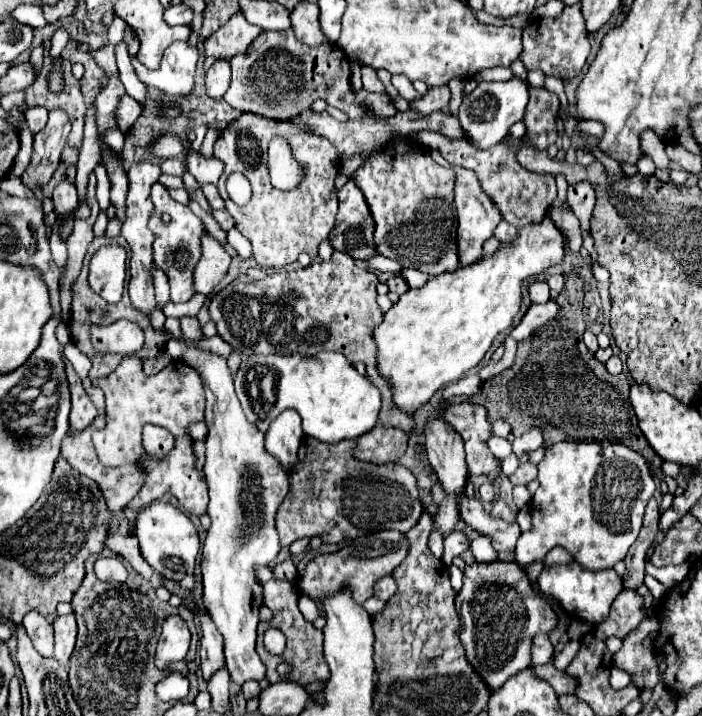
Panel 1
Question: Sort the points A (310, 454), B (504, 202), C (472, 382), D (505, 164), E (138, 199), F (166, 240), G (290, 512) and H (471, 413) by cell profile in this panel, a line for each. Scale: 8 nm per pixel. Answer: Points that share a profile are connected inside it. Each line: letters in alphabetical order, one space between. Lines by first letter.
A G
B D
C
E
F
H

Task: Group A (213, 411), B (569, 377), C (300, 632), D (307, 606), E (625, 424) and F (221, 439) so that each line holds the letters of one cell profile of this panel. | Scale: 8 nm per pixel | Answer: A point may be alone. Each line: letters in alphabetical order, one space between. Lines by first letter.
A F
B E
C
D

